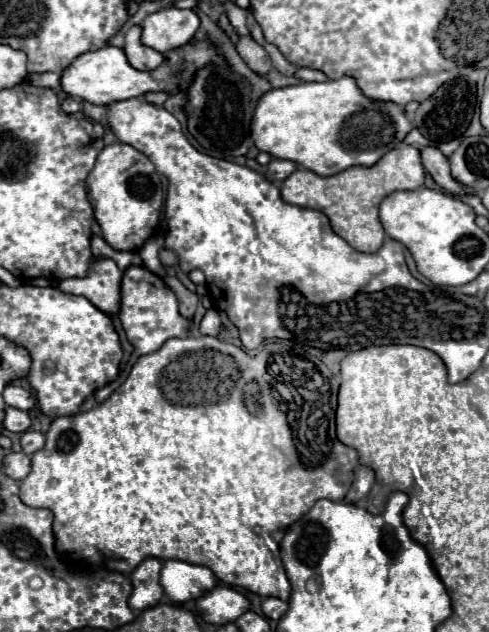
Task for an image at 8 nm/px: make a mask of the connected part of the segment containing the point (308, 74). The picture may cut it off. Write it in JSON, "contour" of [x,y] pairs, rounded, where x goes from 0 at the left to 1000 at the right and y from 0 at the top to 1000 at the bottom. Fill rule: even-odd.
{"contour":[[[616,106],[603,122],[611,122],[616,128],[665,128],[669,119],[661,112],[648,112],[648,109],[632,109],[632,106]]]}

